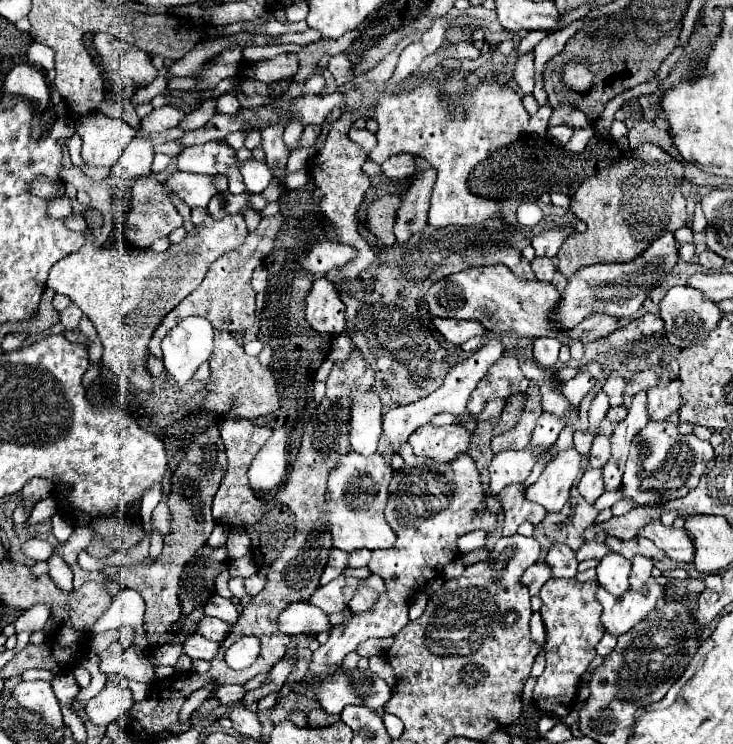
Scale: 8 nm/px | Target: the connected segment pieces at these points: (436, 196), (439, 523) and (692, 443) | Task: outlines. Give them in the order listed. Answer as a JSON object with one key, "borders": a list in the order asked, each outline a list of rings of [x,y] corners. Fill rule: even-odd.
{"borders":[[[[423,79],[413,91],[407,93],[381,93],[377,105],[365,111],[365,115],[379,123],[377,149],[369,153],[369,161],[381,165],[385,159],[397,153],[423,155],[437,169],[437,181],[429,207],[429,225],[471,227],[499,217],[501,203],[473,195],[467,189],[467,175],[479,161],[487,159],[489,153],[519,139],[527,131],[529,115],[521,103],[521,97],[507,85],[499,85],[493,79],[481,81],[473,93],[457,99],[453,103],[455,111],[449,111],[447,107],[449,103],[441,99],[433,79]]],[[[408,443],[398,453],[403,458],[404,465],[401,471],[393,473],[385,507],[385,519],[397,533],[397,541],[385,551],[375,551],[369,561],[369,569],[375,575],[383,577],[387,593],[381,597],[381,601],[375,603],[373,611],[367,611],[365,615],[349,613],[343,625],[337,625],[331,631],[329,641],[313,653],[309,669],[301,679],[303,687],[329,679],[329,675],[333,675],[331,667],[341,663],[347,653],[355,651],[361,641],[369,637],[397,635],[409,621],[409,599],[419,593],[425,583],[439,577],[443,573],[443,567],[459,555],[457,537],[475,529],[487,529],[487,523],[491,525],[489,511],[485,511],[483,517],[475,515],[475,507],[485,499],[485,493],[481,473],[469,455],[459,455],[453,463],[426,463],[424,457],[415,455]]],[[[669,421],[647,423],[637,439],[633,439],[633,447],[629,451],[629,459],[623,475],[623,499],[631,499],[637,507],[649,505],[657,501],[671,501],[677,497],[685,497],[691,489],[697,487],[699,477],[705,471],[705,465],[713,459],[713,447],[707,441],[697,439],[695,435],[681,435],[677,427]],[[667,459],[677,459],[677,481],[671,481],[671,473],[661,473],[667,465]]]]}

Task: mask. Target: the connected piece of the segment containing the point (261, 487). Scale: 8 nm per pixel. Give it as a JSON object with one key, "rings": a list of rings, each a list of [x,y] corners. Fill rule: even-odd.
{"rings":[[[275,429],[249,467],[249,483],[255,491],[273,491],[287,471],[287,429]]]}

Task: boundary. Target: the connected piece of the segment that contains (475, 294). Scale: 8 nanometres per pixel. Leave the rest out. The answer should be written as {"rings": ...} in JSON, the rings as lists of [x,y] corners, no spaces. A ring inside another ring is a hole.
{"rings":[[[475,267],[453,273],[431,285],[425,301],[431,315],[479,321],[495,335],[507,333],[515,337],[549,337],[549,327],[545,327],[545,311],[553,307],[557,295],[559,293],[551,283],[519,279],[507,267]]]}

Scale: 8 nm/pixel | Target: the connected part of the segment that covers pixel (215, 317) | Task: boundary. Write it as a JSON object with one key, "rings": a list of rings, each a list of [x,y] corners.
{"rings":[[[281,213],[261,219],[259,227],[253,233],[247,235],[245,243],[237,251],[231,251],[229,255],[223,255],[217,263],[213,263],[213,267],[209,267],[209,273],[203,279],[201,287],[197,291],[193,291],[189,295],[189,299],[183,299],[161,321],[161,327],[157,327],[157,331],[153,333],[153,343],[161,343],[163,335],[169,329],[173,329],[181,319],[191,317],[191,315],[205,317],[205,319],[211,321],[211,325],[215,329],[223,329],[223,331],[229,331],[229,333],[235,333],[235,331],[243,331],[243,329],[253,327],[253,323],[255,323],[255,291],[251,287],[251,273],[253,273],[253,269],[257,265],[261,265],[261,261],[271,251],[273,241],[275,241],[275,235],[281,229],[283,221],[285,221],[285,215],[281,215]]]}

